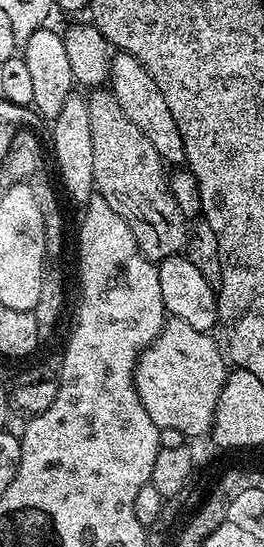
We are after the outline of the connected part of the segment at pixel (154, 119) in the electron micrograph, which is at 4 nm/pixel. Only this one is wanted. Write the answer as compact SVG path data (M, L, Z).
M118 51L110 58L110 76L108 78L110 94L120 103L124 115L144 131L148 143L156 147L163 162L170 167L182 167L186 163L184 139L180 139L180 127L176 127L176 119L172 119L172 111L168 111L168 103L164 95L160 95L160 87L156 87L156 79L144 71L144 67L132 56Z

